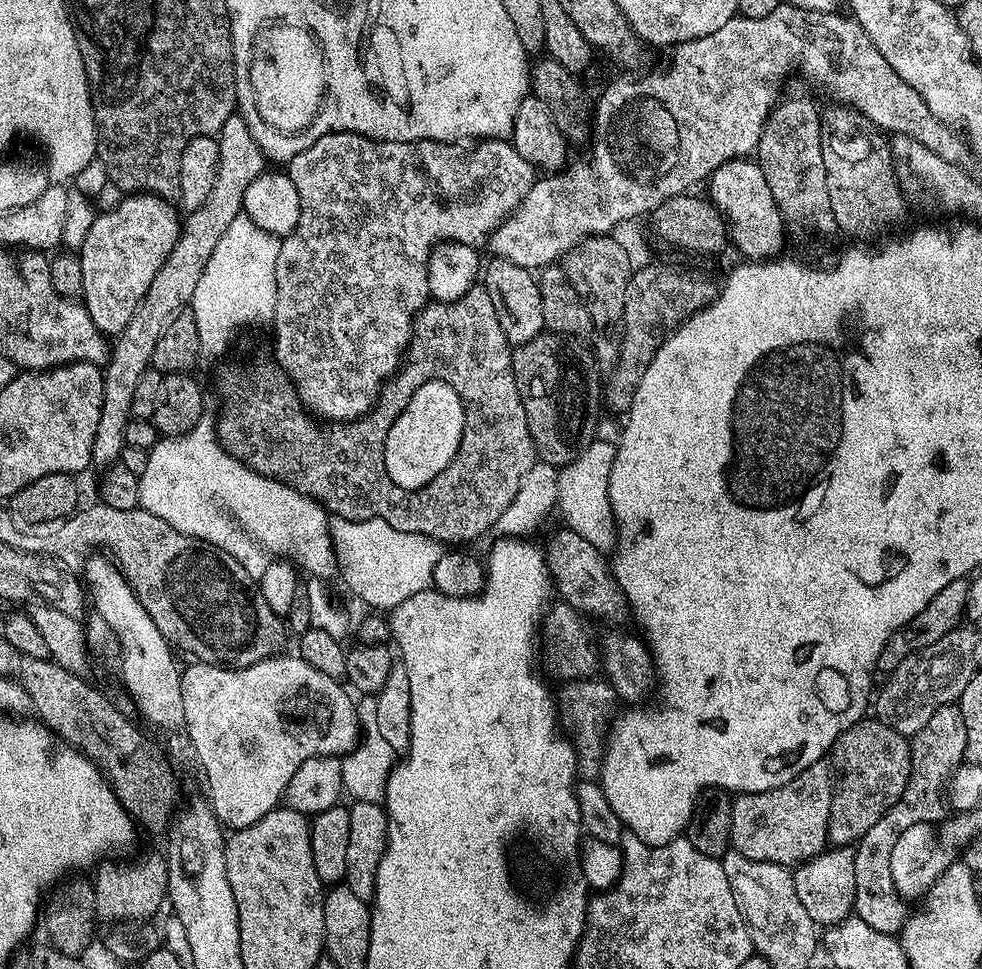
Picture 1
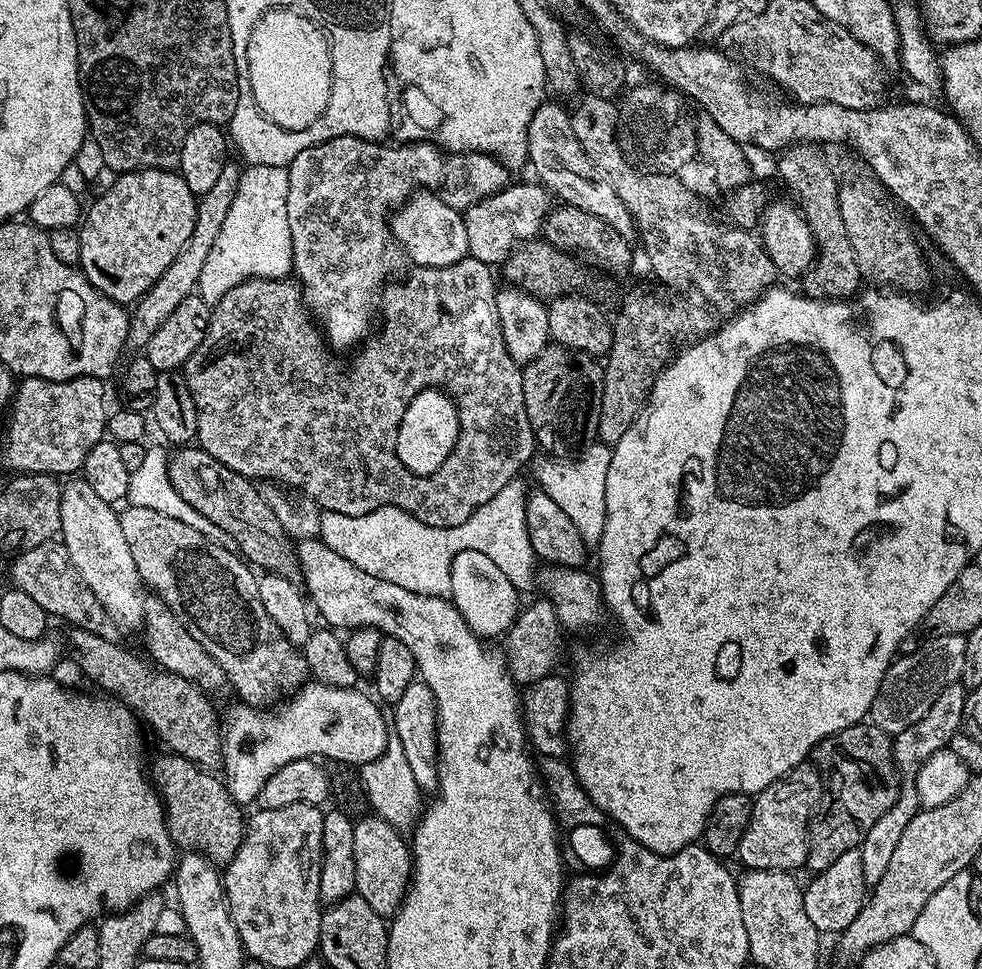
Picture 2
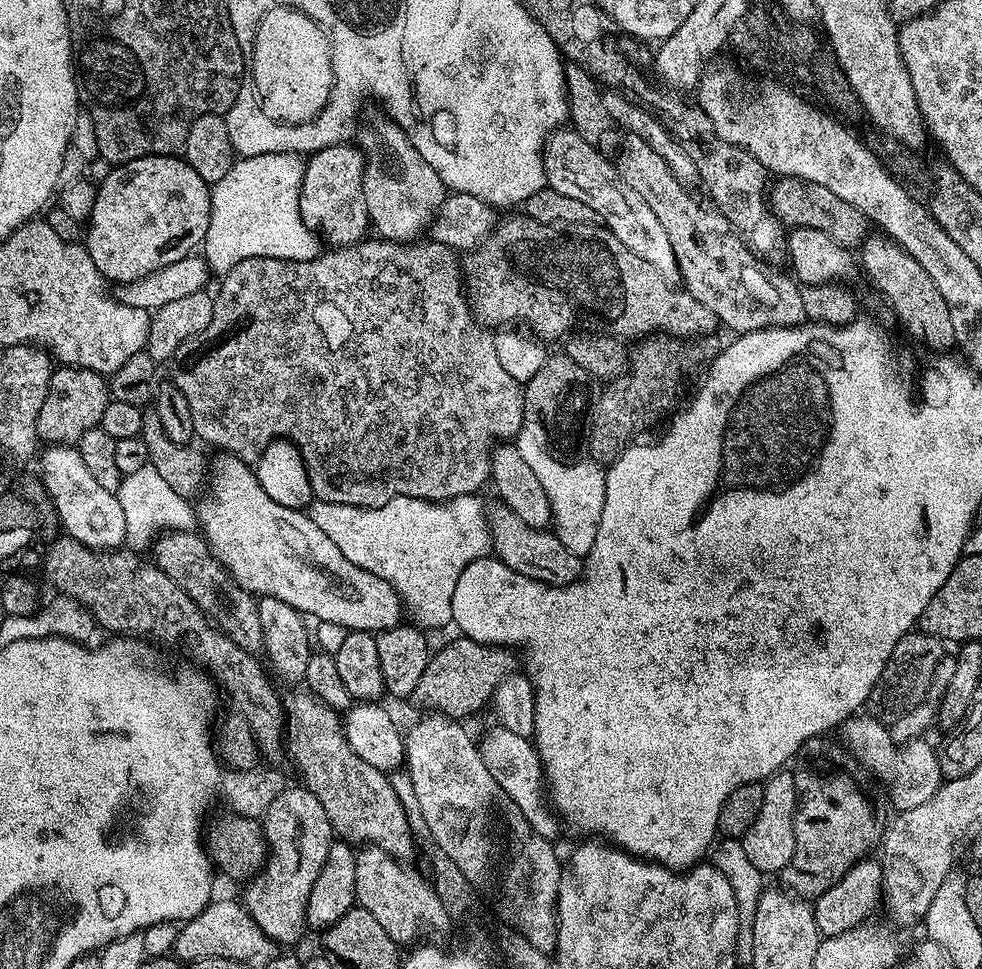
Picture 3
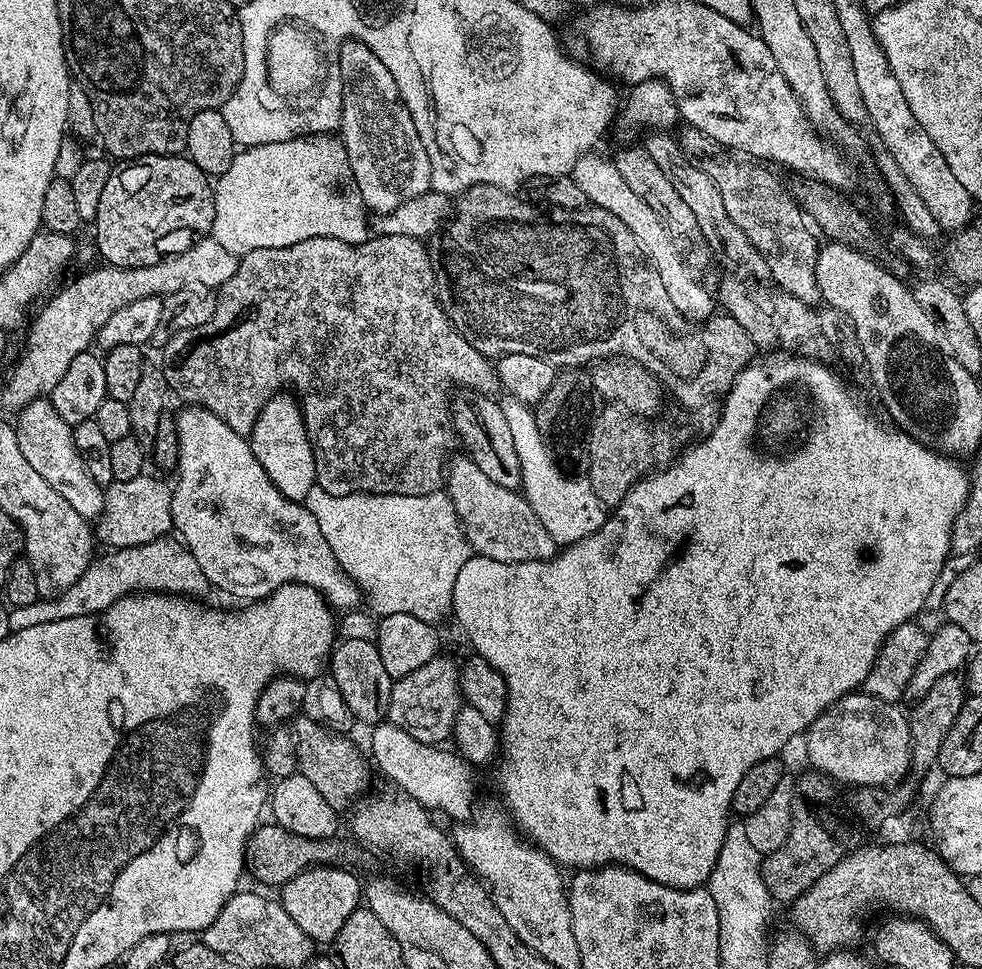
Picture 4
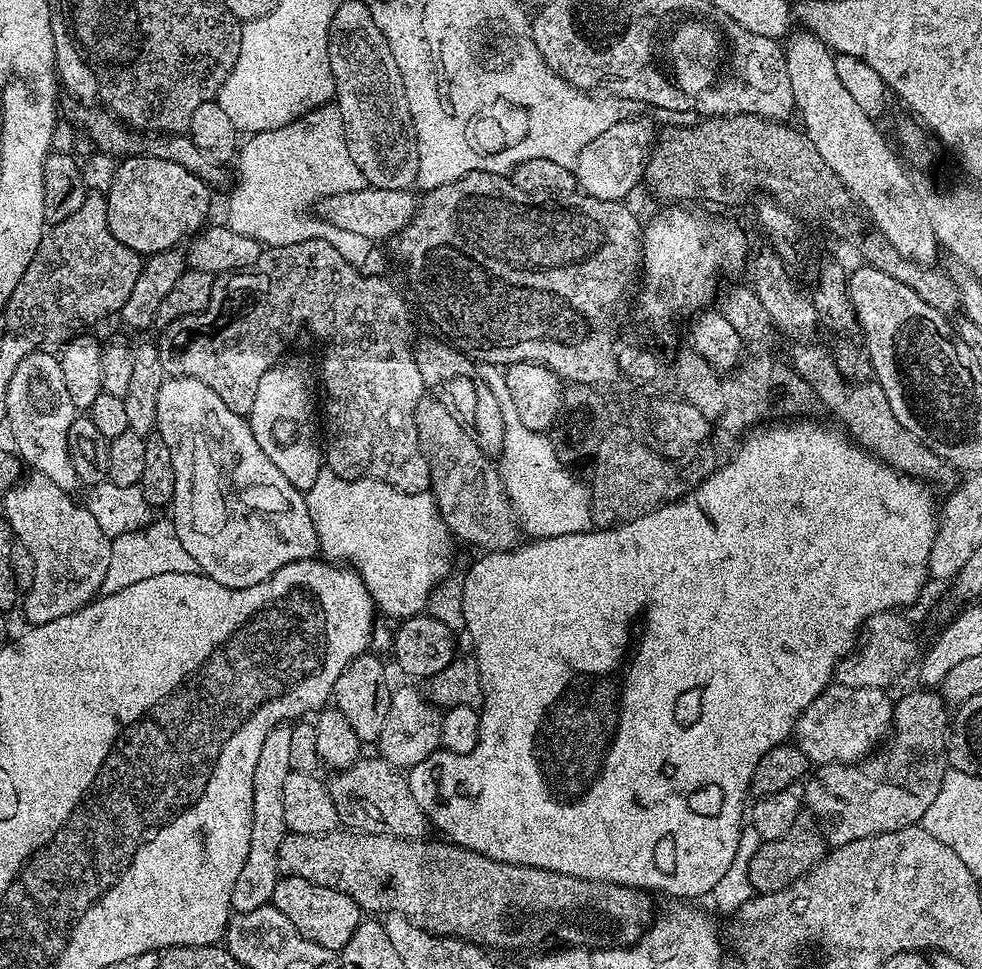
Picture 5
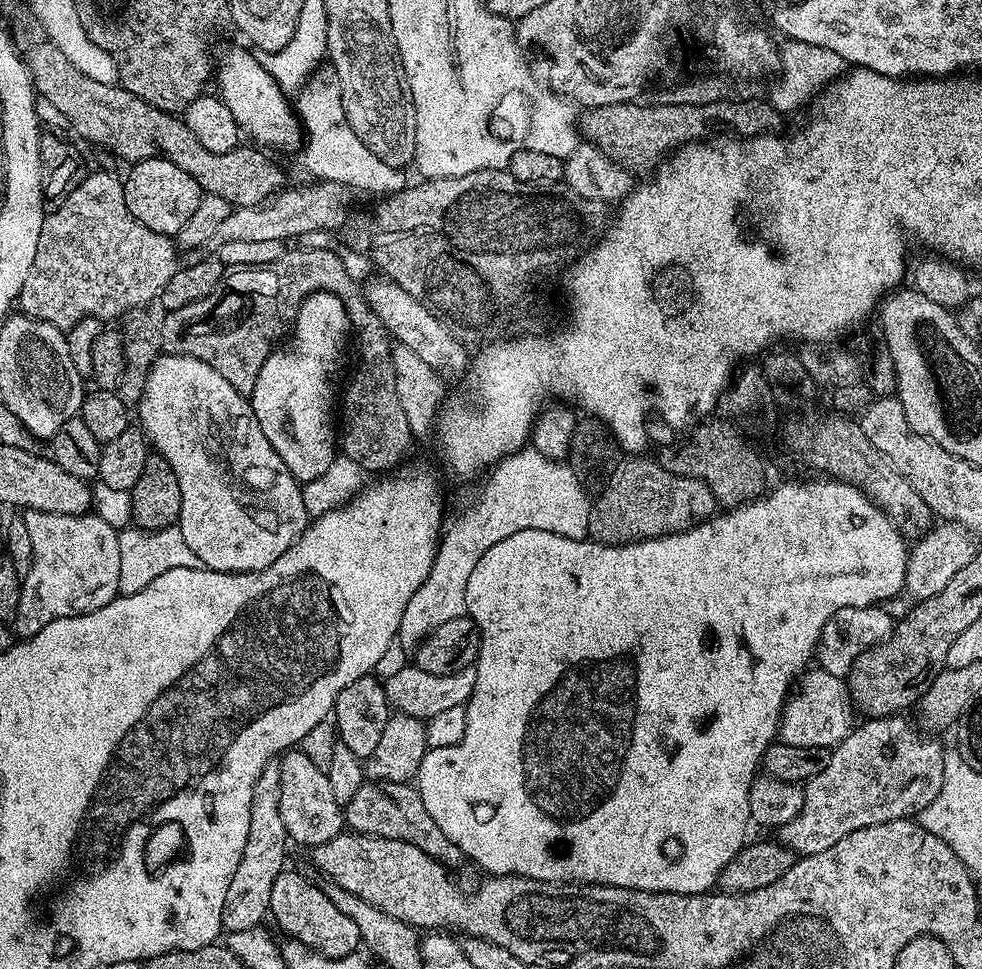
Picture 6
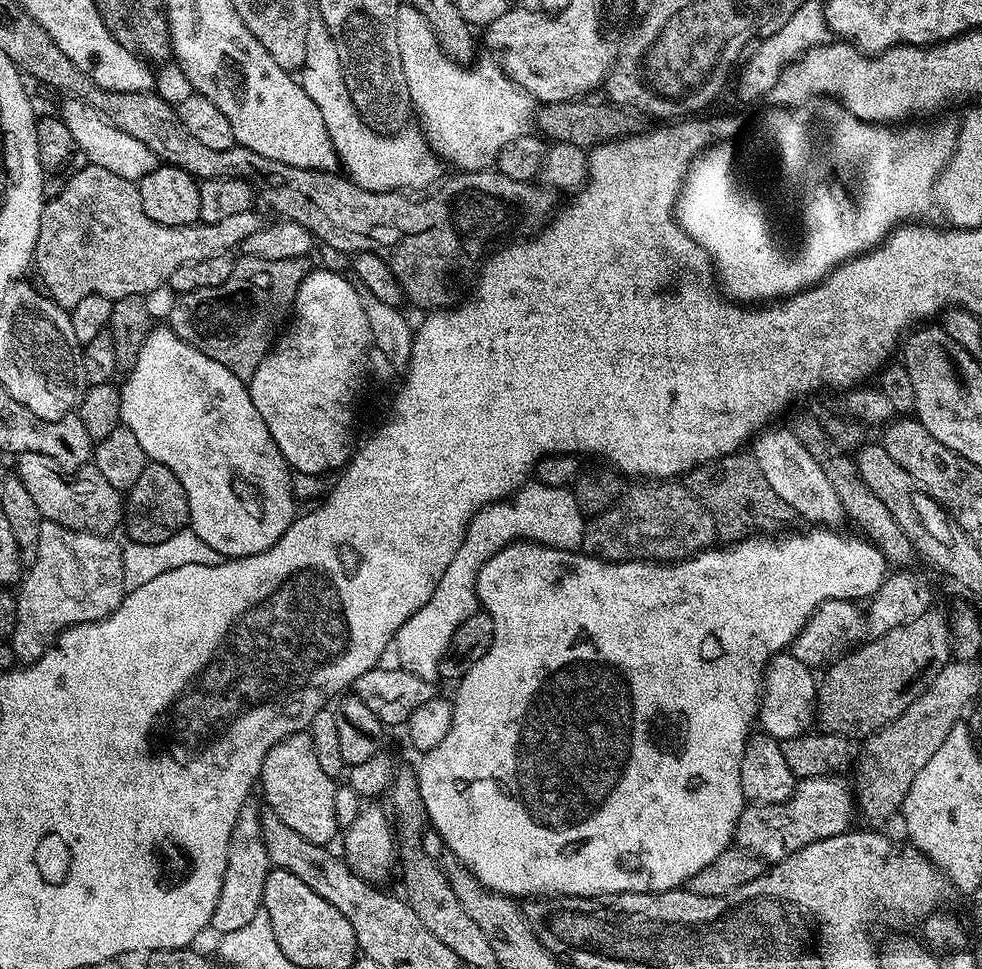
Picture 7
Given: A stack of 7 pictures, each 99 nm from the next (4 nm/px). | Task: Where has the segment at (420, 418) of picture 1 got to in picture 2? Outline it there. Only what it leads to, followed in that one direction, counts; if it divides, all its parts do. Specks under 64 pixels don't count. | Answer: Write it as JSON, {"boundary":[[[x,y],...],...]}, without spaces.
{"boundary":[[[435,388],[420,391],[408,403],[406,412],[400,417],[399,429],[394,433],[397,463],[412,475],[429,476],[452,453],[459,429],[460,420],[451,395]]]}

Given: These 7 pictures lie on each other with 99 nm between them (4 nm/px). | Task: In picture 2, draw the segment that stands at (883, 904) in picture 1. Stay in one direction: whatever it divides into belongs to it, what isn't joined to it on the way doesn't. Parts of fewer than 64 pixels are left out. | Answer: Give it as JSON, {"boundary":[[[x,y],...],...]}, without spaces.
{"boundary":[[[928,720],[928,724],[914,722],[914,726],[906,726],[906,730],[892,736],[892,761],[895,762],[896,774],[900,777],[900,793],[894,806],[890,806],[890,810],[886,810],[886,814],[882,814],[882,818],[878,818],[874,826],[870,826],[870,834],[866,834],[866,838],[860,843],[865,885],[875,886],[882,878],[882,874],[886,874],[886,866],[890,866],[890,854],[902,830],[916,816],[916,813],[921,811],[920,799],[916,793],[916,775],[926,762],[926,758],[930,758],[930,754],[949,747],[944,742],[944,732],[948,732],[948,728],[936,728],[936,724]]]}

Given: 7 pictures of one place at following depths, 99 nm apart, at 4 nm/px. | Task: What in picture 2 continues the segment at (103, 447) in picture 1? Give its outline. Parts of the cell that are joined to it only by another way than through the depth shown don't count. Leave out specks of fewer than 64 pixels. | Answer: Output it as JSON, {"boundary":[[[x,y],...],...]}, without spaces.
{"boundary":[[[228,163],[222,170],[218,183],[211,190],[206,190],[204,196],[199,197],[194,234],[190,234],[190,242],[186,242],[182,254],[178,254],[178,258],[174,258],[174,262],[166,266],[162,278],[158,278],[158,282],[154,282],[154,286],[150,286],[148,293],[141,300],[137,300],[131,309],[128,321],[128,344],[131,347],[138,348],[136,350],[147,349],[150,338],[154,338],[154,332],[158,330],[158,326],[162,326],[162,322],[170,318],[178,302],[182,302],[182,298],[193,295],[197,291],[202,266],[206,266],[206,257],[210,254],[210,250],[214,250],[214,242],[222,231],[222,222],[226,222],[226,214],[230,214],[230,202],[234,202],[240,174],[241,169],[235,168],[235,163]]]}

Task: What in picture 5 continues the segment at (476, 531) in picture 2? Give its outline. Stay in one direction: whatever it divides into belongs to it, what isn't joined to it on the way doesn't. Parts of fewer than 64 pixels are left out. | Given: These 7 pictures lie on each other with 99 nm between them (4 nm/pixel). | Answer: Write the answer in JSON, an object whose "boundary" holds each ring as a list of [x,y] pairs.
{"boundary":[[[322,470],[318,478],[314,478],[314,486],[310,486],[304,501],[310,510],[310,522],[314,522],[319,551],[325,552],[323,555],[331,561],[350,562],[368,587],[373,605],[386,615],[395,618],[421,615],[428,607],[432,591],[449,579],[454,537],[444,525],[435,499],[428,492],[406,494],[386,482],[348,479],[337,472]]]}

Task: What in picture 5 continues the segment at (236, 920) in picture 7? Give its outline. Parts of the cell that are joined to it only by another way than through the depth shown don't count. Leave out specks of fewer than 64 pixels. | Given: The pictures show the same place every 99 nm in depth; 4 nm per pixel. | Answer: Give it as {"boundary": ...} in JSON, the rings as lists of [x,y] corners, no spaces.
{"boundary":[[[291,723],[276,724],[263,739],[261,753],[255,758],[254,774],[251,775],[254,790],[252,791],[253,822],[251,830],[250,852],[246,862],[243,863],[242,871],[234,884],[231,894],[232,909],[235,913],[249,913],[251,910],[260,909],[271,903],[274,887],[280,877],[277,866],[278,848],[282,838],[287,836],[285,826],[286,816],[283,813],[285,802],[283,801],[283,787],[286,778],[293,771],[290,764]]]}

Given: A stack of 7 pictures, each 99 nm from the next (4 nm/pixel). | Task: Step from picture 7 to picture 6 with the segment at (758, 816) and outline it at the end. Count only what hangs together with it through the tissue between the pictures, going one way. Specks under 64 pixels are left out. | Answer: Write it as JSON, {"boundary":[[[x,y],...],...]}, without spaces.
{"boundary":[[[897,714],[857,723],[852,733],[831,749],[832,757],[827,757],[820,773],[803,785],[802,810],[798,818],[779,828],[779,843],[797,857],[822,854],[854,830],[919,817],[942,790],[946,749],[935,735],[912,725],[906,717]]]}

